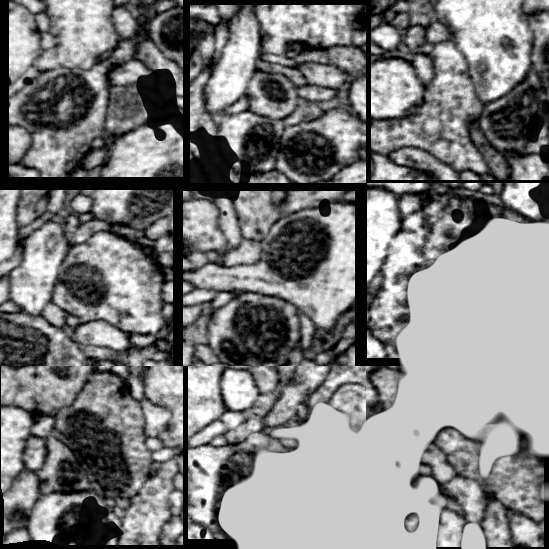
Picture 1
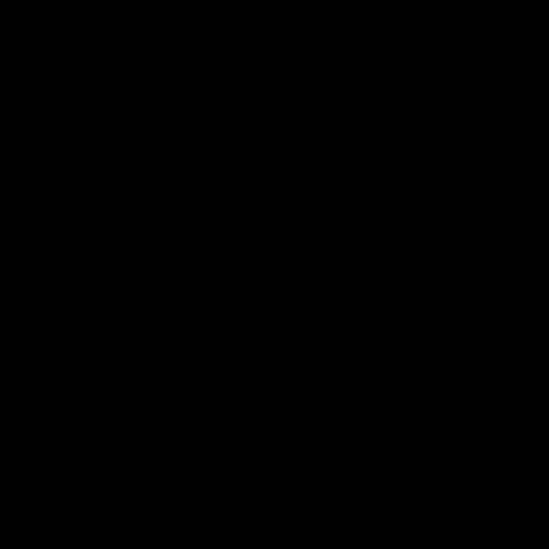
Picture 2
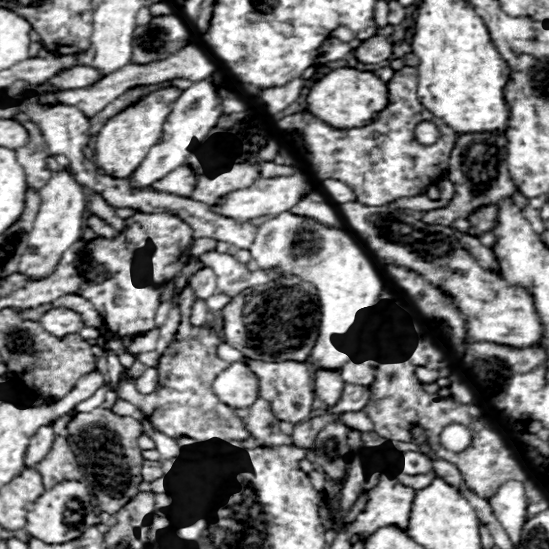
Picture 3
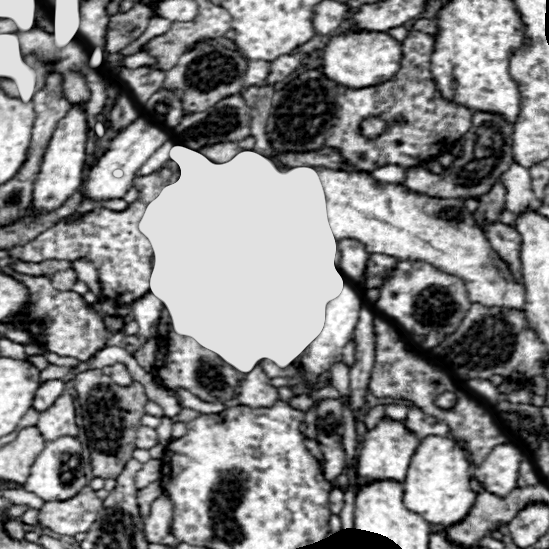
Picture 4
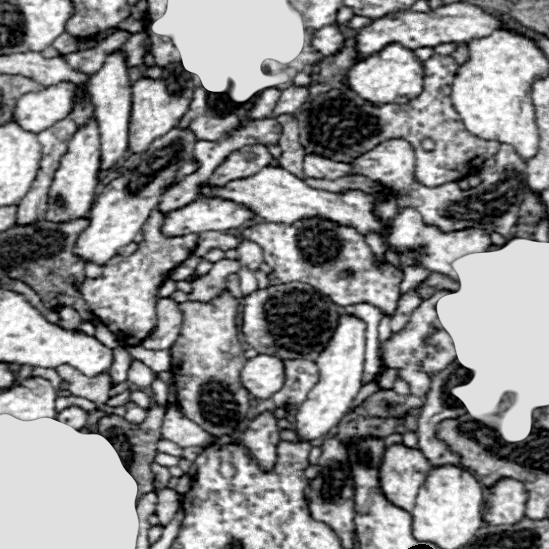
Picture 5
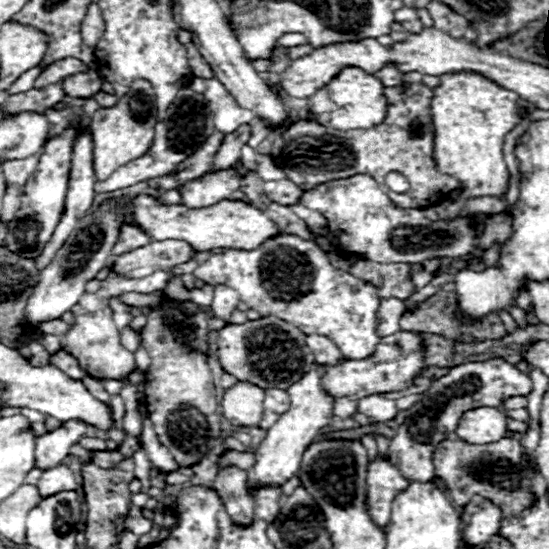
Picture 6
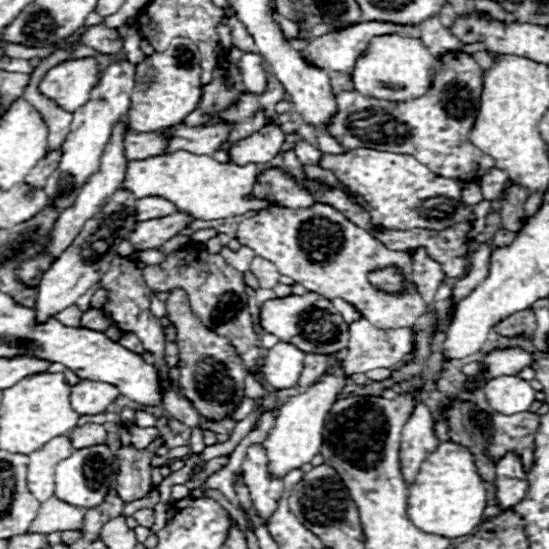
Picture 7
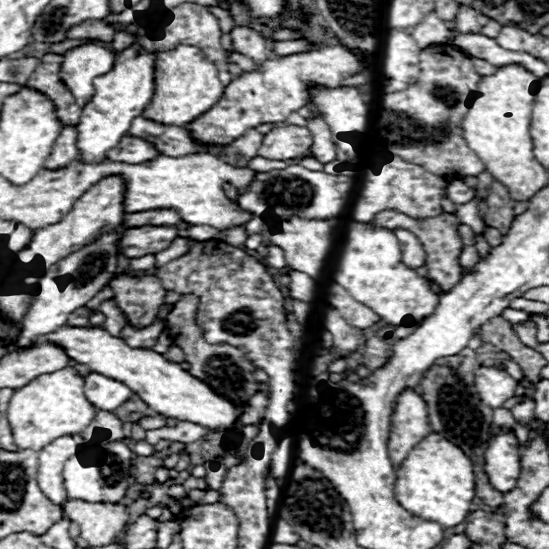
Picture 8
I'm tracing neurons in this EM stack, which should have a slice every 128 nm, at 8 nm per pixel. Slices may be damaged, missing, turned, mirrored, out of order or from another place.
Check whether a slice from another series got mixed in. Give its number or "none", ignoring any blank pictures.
none

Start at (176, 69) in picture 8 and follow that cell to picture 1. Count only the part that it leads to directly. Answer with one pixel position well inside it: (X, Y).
(153, 169)

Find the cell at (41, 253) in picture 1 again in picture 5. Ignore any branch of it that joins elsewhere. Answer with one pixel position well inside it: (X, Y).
(71, 198)

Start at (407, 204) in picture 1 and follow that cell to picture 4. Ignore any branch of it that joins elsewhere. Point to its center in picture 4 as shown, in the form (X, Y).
(354, 259)

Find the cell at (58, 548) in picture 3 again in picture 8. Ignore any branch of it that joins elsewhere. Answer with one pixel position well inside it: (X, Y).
(141, 537)

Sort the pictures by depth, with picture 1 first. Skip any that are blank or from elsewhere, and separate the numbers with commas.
1, 3, 4, 5, 6, 7, 8

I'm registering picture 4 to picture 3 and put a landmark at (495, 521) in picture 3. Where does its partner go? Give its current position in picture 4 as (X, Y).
(486, 492)

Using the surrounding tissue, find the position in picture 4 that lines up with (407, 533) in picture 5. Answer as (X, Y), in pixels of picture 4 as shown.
(399, 495)

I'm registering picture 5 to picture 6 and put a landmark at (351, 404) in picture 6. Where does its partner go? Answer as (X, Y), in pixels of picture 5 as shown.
(381, 374)

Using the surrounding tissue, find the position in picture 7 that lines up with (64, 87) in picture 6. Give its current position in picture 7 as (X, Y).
(104, 48)

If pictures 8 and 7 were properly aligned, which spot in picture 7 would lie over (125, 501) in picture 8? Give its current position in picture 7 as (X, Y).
(113, 498)

